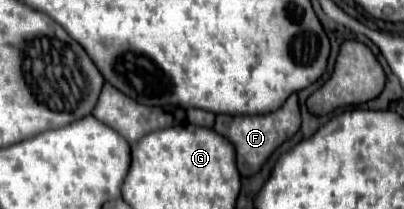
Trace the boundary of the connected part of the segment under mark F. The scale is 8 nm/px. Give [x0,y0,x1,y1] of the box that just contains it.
[214,94,300,176]

